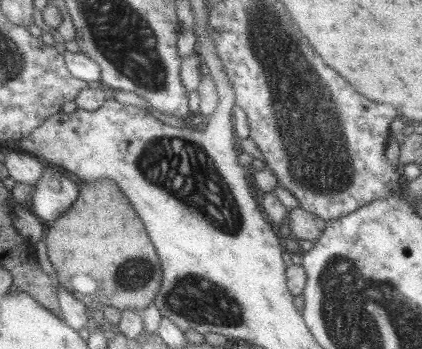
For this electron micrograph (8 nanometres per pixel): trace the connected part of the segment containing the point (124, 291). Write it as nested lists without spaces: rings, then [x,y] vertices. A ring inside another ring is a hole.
[[[109,178],[92,182],[83,182],[79,187],[77,199],[58,218],[44,227],[42,241],[46,245],[47,257],[60,286],[80,301],[90,311],[101,311],[105,306],[112,306],[119,311],[141,311],[153,302],[161,281],[161,268],[150,243],[142,221],[136,216],[129,200],[122,194],[116,183]],[[90,276],[96,288],[92,294],[82,294],[70,283],[70,278]]]

